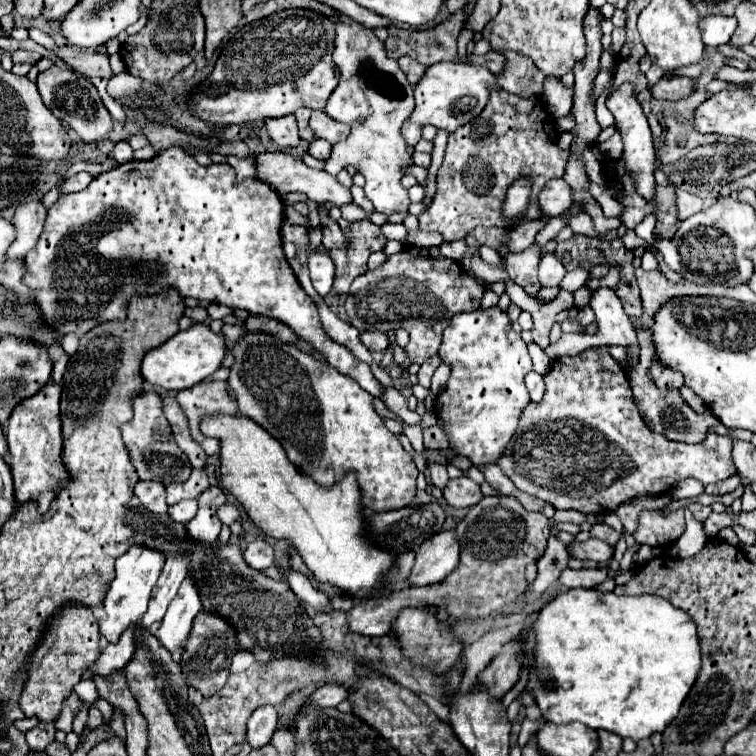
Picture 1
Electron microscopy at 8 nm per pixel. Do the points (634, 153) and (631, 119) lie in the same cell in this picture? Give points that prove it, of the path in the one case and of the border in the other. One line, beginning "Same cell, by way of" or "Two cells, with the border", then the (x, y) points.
Same cell, by way of (637, 154), (638, 131)

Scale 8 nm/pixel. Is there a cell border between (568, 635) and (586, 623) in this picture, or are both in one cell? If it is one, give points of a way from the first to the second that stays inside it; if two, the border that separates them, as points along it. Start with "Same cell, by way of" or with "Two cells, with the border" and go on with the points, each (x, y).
Same cell, by way of (577, 633)

